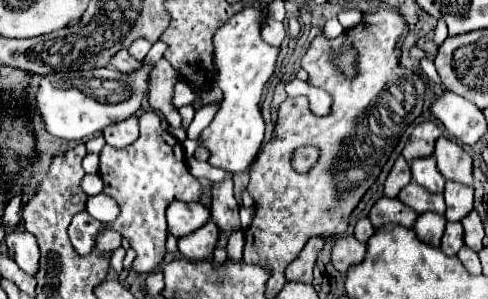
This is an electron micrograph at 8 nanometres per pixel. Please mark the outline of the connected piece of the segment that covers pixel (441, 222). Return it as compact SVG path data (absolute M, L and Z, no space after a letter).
M423 213L417 217L415 221L415 233L421 241L425 241L427 245L433 245L433 247L439 247L439 239L445 231L445 217L443 215L437 215L437 213Z

